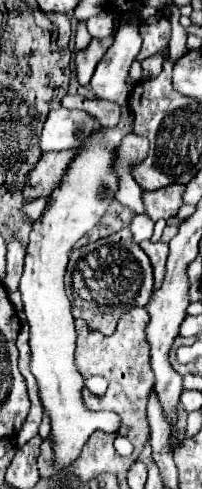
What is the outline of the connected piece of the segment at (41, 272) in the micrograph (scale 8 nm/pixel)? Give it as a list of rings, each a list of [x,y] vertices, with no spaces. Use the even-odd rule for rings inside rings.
[[[129,106],[121,107],[121,118],[116,127],[102,127],[92,132],[76,132],[80,140],[78,152],[68,164],[58,188],[48,196],[48,204],[42,216],[32,224],[30,240],[24,256],[24,274],[20,278],[20,294],[24,302],[24,314],[30,324],[30,348],[32,362],[30,370],[38,380],[40,398],[44,408],[50,414],[52,424],[52,440],[54,440],[54,458],[56,468],[64,470],[70,466],[88,436],[94,430],[114,432],[120,430],[120,416],[114,412],[90,412],[82,402],[84,378],[78,374],[74,366],[74,348],[76,348],[76,332],[74,318],[70,314],[70,300],[64,292],[64,272],[68,264],[68,254],[74,244],[90,232],[100,218],[106,214],[106,208],[112,204],[114,194],[118,190],[116,176],[116,152],[125,135],[132,132],[134,115]]]

